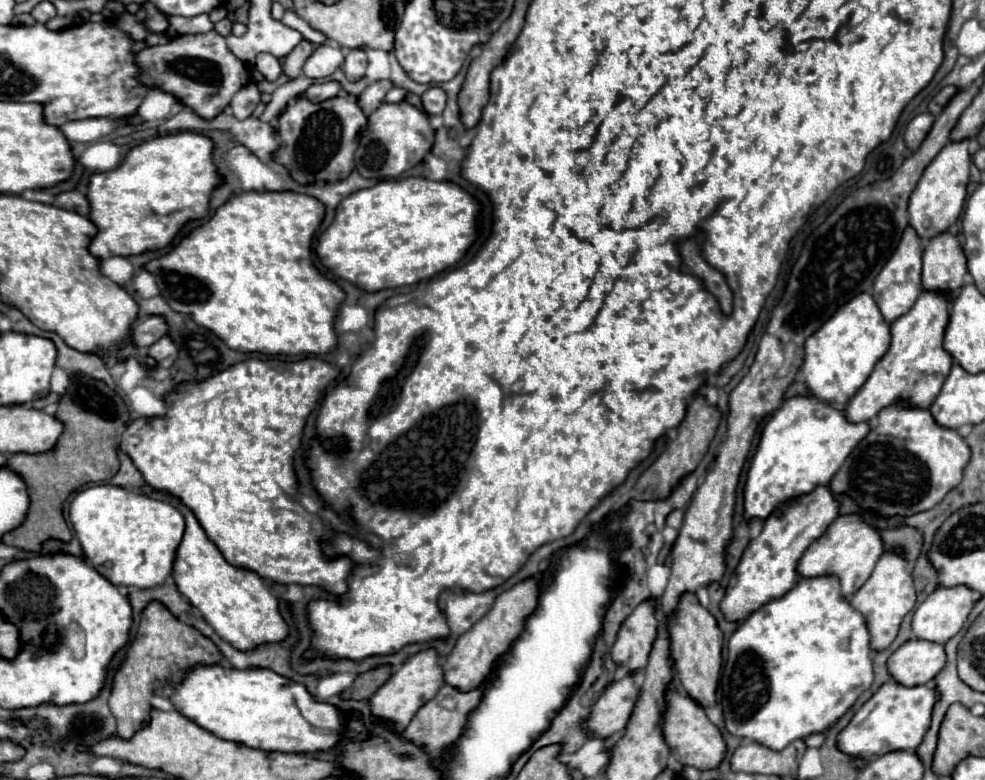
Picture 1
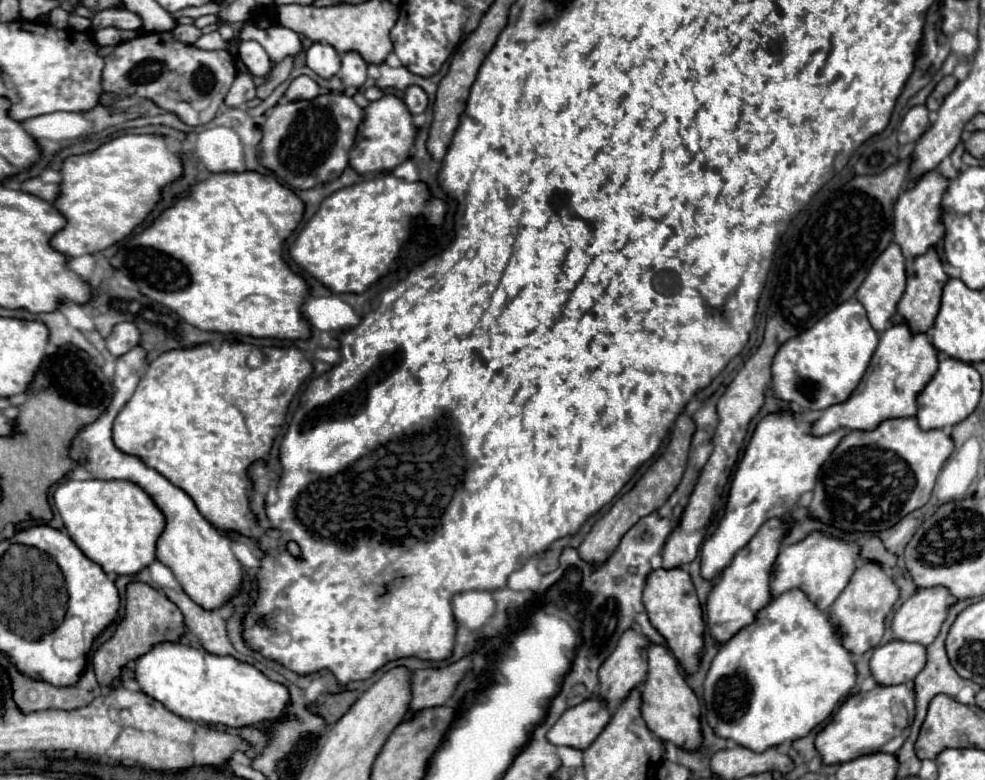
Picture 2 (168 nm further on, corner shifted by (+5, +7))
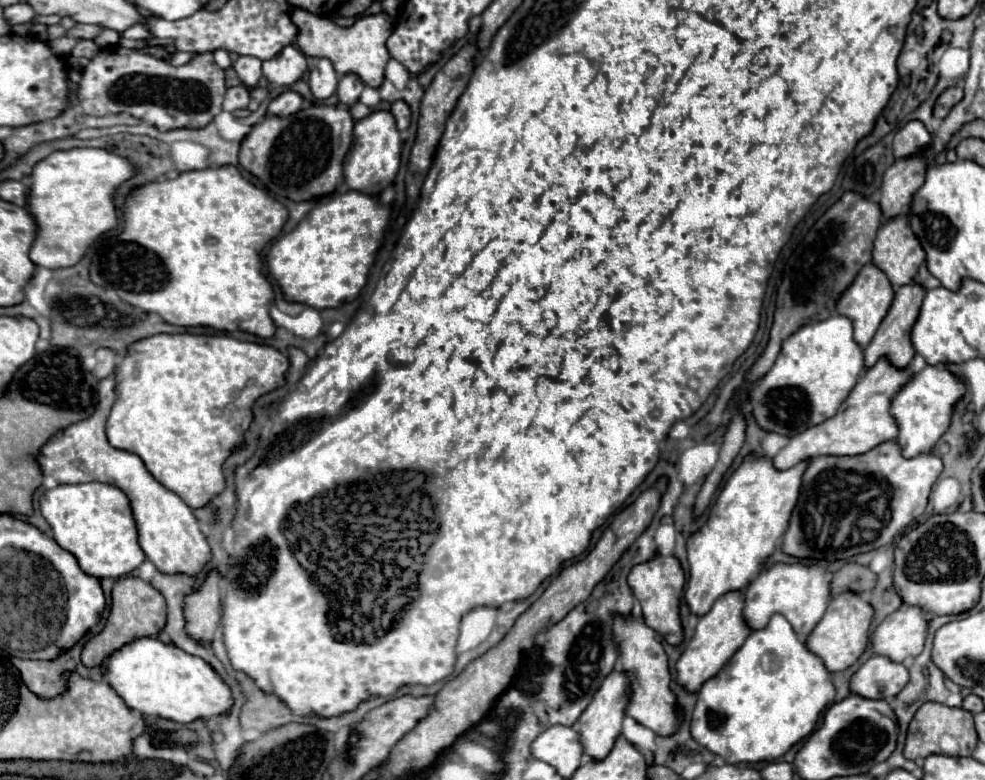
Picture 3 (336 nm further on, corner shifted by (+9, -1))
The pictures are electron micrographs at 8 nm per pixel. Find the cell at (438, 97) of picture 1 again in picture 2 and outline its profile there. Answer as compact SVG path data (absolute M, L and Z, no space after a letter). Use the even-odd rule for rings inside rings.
M411 85L411 87L407 87L407 91L405 91L405 105L407 105L407 109L409 109L409 113L411 115L419 115L419 113L423 113L425 109L427 109L427 93L421 89L421 87L417 87L417 85Z

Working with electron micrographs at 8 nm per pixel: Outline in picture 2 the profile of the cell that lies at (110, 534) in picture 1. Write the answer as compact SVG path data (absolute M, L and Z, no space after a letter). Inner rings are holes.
M63 481L53 493L63 529L77 547L105 573L135 575L155 561L155 543L165 527L165 517L153 499L131 481Z

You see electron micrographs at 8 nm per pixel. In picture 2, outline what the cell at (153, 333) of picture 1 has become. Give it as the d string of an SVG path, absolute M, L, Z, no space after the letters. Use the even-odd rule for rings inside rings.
M119 323L113 327L111 335L105 339L107 349L113 357L125 355L129 349L133 349L139 343L139 329L133 323Z

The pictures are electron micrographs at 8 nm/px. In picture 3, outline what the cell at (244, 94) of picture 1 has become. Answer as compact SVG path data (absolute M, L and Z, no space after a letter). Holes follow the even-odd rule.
M245 85L229 87L225 93L223 109L225 111L235 111L235 109L245 109L249 105L249 89Z

